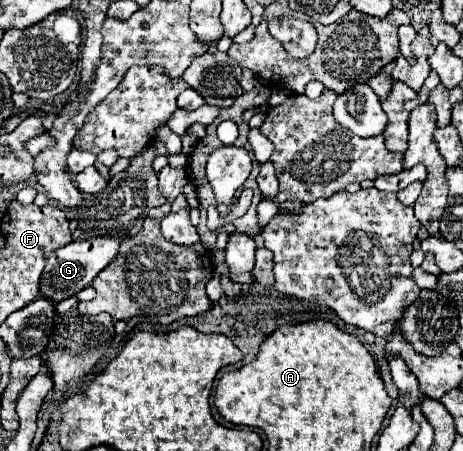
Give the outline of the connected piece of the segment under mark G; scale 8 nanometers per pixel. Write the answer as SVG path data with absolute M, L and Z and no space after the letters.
M92 237L84 241L72 241L66 247L52 251L48 255L48 263L42 273L40 295L48 297L54 303L60 303L62 299L76 295L80 289L90 285L94 277L116 257L120 243L122 243L122 237Z

